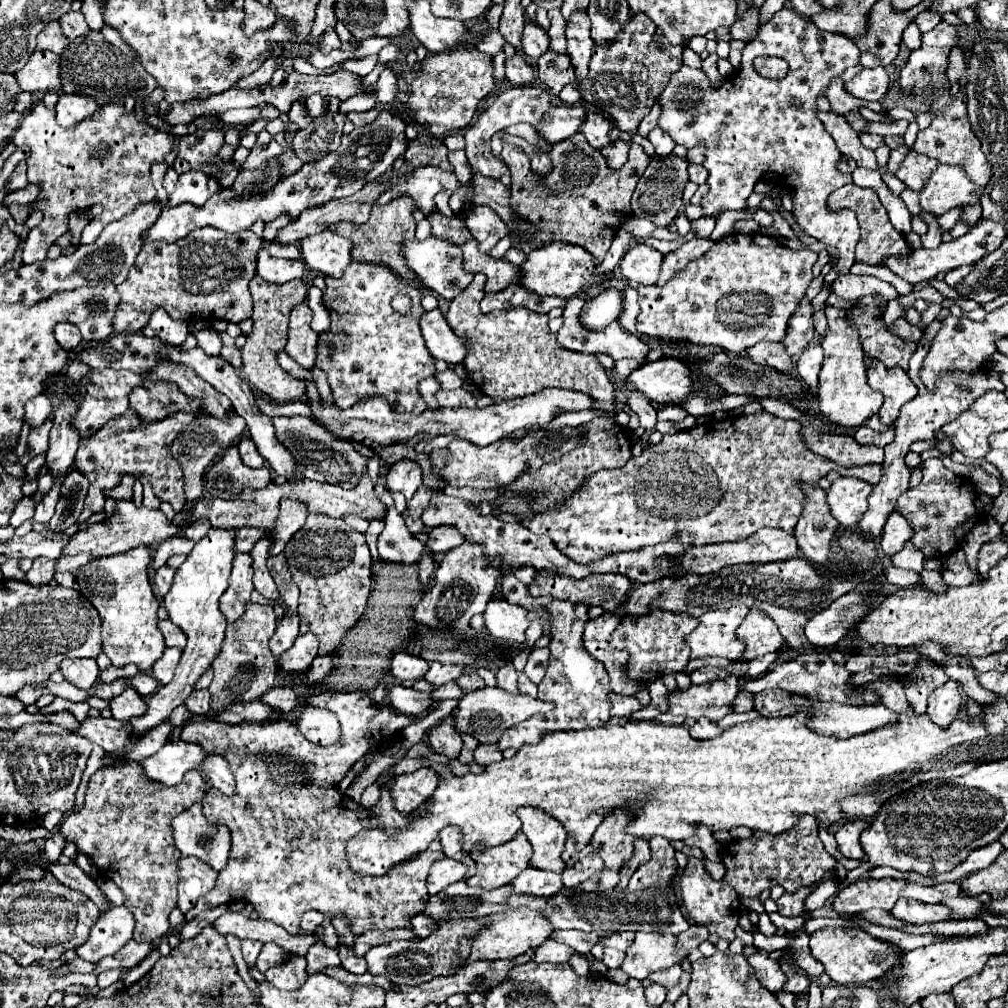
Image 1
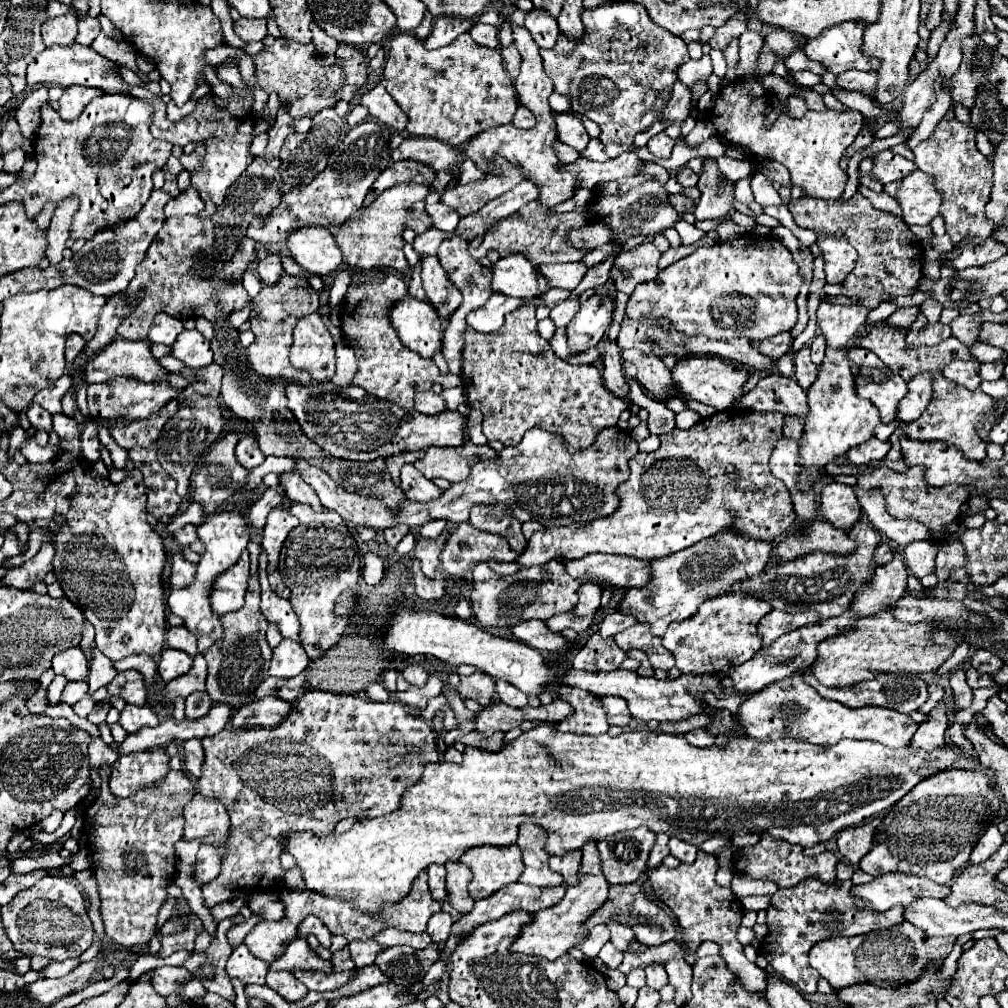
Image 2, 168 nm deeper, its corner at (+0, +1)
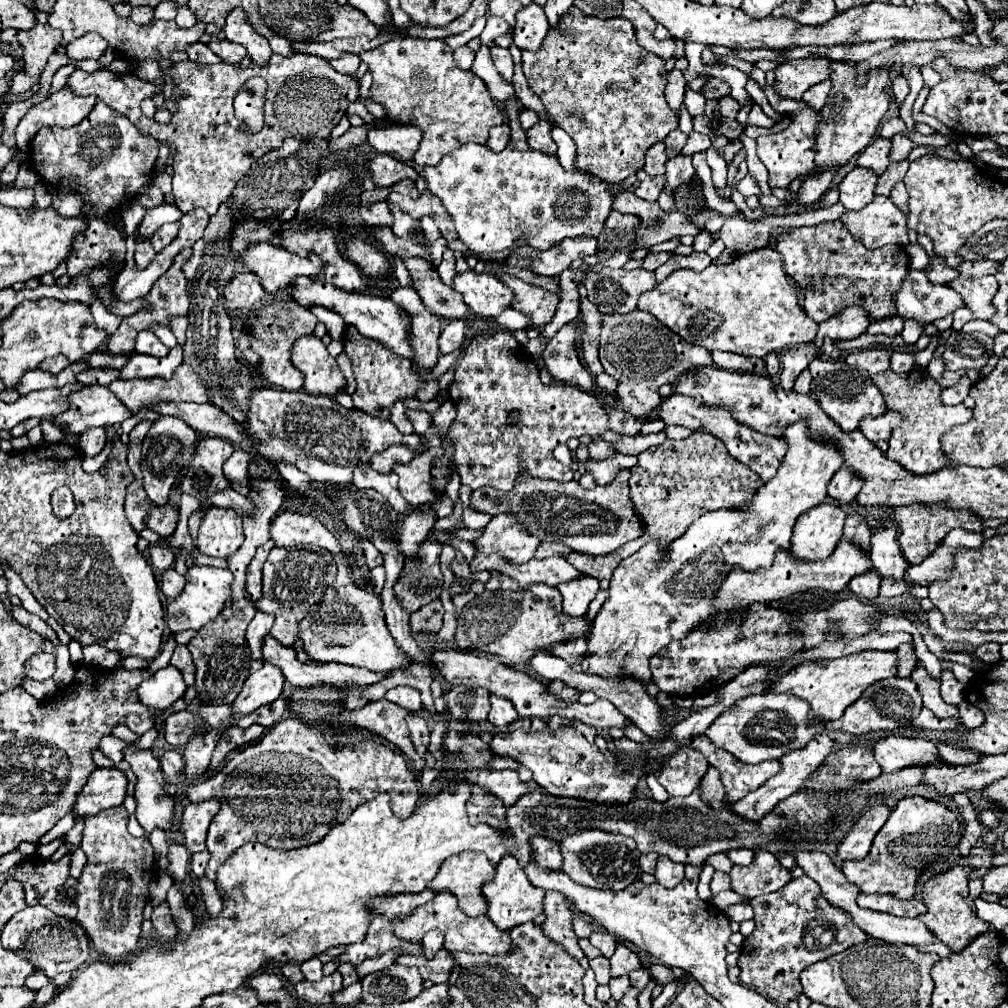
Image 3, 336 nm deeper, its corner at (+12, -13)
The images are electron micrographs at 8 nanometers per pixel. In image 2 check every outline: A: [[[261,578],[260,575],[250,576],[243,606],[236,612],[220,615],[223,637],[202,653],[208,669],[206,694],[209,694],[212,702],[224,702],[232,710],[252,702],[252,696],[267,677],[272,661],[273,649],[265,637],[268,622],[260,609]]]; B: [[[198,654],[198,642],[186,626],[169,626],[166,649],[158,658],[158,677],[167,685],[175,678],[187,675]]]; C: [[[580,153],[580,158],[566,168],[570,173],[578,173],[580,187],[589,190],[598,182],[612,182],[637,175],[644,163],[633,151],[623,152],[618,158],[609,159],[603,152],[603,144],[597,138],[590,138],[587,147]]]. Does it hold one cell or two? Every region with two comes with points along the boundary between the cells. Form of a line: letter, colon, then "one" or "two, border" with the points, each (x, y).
A: one
B: two, border (166, 647), (181, 649), (193, 657)
C: two, border (580, 158), (598, 161), (610, 159)

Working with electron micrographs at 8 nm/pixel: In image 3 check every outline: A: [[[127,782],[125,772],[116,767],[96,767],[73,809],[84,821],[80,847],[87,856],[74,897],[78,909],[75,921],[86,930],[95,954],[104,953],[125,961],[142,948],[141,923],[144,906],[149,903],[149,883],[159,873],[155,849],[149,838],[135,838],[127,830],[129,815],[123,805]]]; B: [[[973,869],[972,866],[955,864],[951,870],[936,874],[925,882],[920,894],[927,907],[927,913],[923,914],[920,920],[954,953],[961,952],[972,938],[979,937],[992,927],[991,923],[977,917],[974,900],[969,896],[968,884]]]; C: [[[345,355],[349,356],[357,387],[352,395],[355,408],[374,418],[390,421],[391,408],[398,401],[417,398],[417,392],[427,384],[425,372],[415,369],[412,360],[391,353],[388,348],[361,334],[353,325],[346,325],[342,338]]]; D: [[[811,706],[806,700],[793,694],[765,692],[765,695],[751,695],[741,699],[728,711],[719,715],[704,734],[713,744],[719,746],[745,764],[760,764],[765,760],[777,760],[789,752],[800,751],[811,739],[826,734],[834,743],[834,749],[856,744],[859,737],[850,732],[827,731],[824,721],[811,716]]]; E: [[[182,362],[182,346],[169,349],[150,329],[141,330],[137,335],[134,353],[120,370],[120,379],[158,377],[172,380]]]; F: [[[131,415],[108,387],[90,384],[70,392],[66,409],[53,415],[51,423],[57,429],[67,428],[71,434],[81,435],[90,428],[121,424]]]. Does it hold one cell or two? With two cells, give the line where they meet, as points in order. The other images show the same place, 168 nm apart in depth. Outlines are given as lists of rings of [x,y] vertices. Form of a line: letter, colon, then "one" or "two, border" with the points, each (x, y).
A: two, border (122, 804), (104, 809), (95, 815), (84, 815), (82, 817)
B: one
C: one
D: one
E: two, border (169, 349), (161, 357), (147, 353), (134, 353)
F: one

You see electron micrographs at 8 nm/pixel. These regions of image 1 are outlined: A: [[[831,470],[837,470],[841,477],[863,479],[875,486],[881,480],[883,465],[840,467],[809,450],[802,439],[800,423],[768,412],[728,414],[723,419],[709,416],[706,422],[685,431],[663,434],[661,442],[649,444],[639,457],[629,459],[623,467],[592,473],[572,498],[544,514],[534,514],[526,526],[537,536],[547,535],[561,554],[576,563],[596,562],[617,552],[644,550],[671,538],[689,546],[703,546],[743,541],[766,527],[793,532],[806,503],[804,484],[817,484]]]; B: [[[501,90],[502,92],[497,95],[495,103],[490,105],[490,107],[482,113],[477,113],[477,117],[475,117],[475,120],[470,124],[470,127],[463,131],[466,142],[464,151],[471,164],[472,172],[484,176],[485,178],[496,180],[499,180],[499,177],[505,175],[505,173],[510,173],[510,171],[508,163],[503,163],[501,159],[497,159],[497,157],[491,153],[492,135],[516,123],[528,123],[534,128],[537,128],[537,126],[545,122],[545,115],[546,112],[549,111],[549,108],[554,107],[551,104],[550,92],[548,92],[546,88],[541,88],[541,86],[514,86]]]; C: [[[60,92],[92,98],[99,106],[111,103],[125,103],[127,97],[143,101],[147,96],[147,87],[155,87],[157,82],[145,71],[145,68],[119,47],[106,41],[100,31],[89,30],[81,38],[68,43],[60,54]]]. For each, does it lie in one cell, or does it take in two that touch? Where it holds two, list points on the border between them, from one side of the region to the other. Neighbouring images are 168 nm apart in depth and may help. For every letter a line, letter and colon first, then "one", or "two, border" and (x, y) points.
A: one
B: one
C: one

